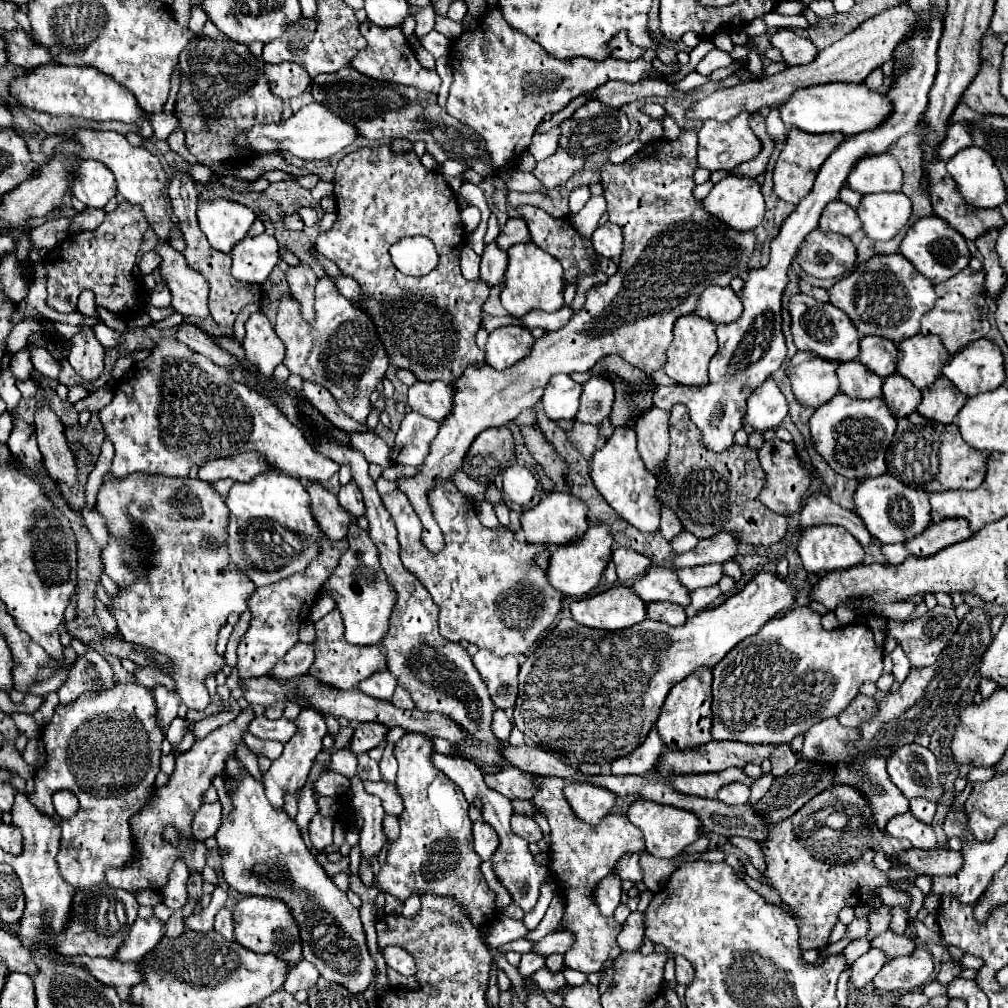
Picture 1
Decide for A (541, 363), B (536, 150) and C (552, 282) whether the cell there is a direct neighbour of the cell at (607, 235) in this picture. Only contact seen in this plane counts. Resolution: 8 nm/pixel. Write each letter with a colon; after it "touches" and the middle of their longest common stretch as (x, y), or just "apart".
A: touches (621, 233)
B: apart
C: apart

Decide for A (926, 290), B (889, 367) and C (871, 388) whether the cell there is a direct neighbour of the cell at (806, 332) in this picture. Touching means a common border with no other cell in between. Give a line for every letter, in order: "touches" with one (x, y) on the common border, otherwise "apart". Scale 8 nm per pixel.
A: touches (846, 316)
B: touches (859, 348)
C: touches (848, 361)

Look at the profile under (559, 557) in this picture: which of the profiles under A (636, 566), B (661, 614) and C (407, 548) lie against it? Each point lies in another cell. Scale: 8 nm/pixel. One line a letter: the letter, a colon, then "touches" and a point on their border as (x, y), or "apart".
A: touches (612, 552)
B: apart
C: touches (553, 586)

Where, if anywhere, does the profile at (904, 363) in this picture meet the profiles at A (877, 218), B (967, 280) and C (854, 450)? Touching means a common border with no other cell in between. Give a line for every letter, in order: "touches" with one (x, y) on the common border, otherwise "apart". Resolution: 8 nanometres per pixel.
A: apart
B: touches (940, 338)
C: apart

